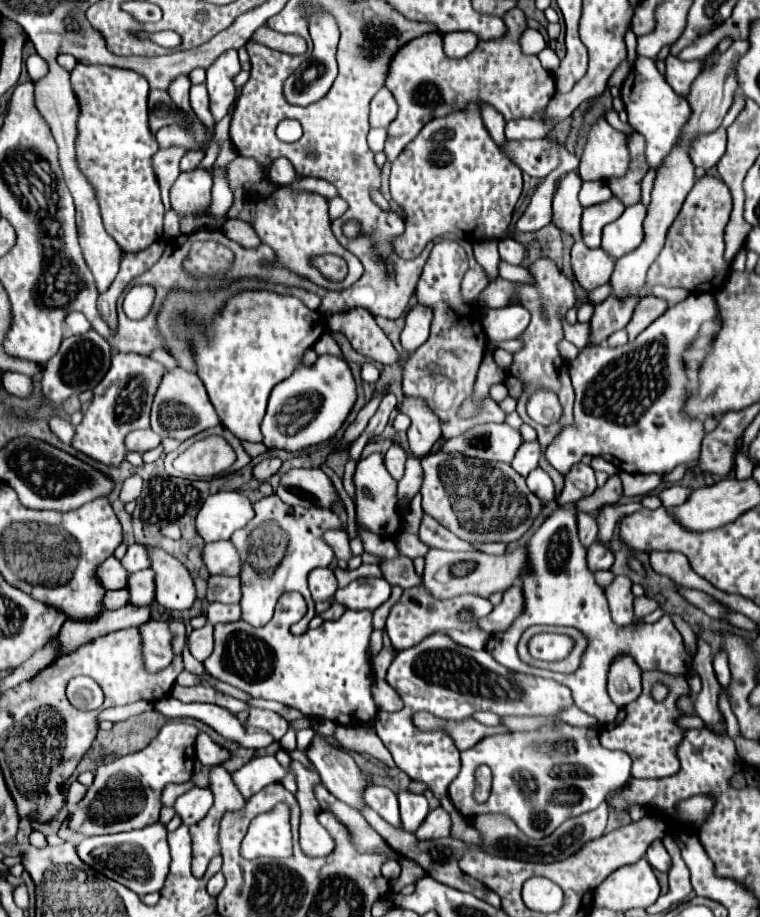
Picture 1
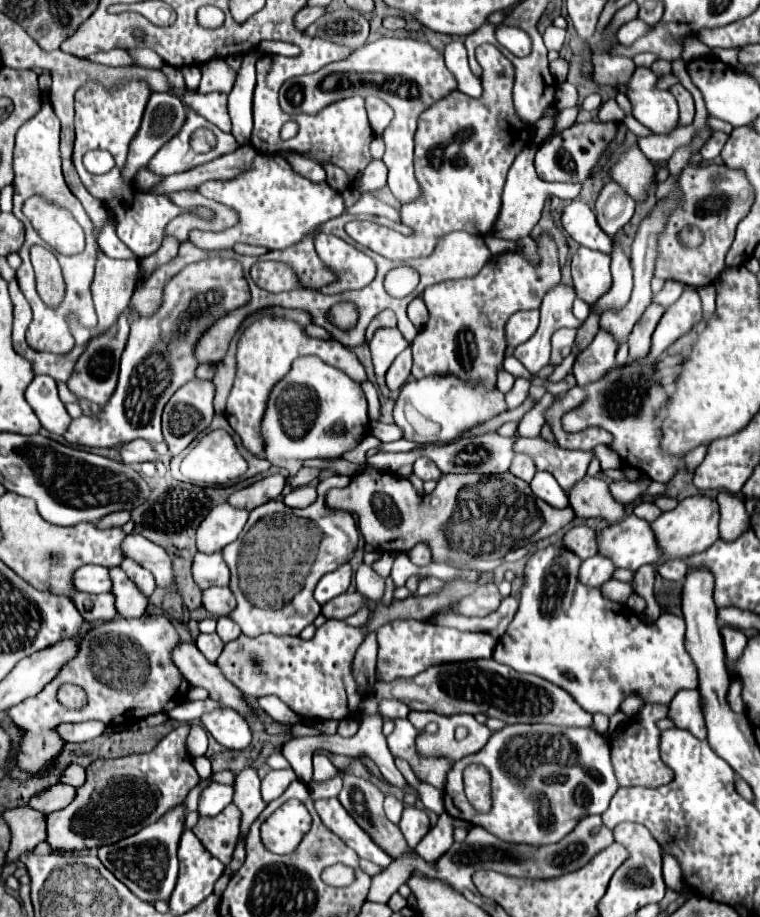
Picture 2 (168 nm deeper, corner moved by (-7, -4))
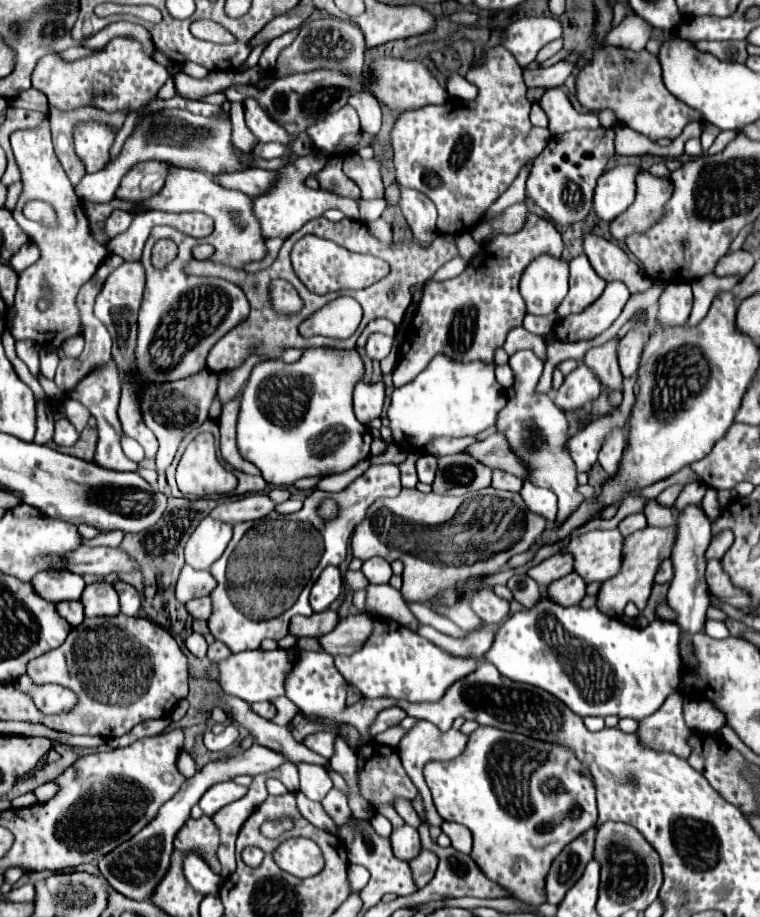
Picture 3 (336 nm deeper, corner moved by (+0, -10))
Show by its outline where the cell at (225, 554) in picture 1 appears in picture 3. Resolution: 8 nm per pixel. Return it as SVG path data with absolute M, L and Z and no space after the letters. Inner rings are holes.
M184 565L178 583L176 583L176 599L180 603L188 603L196 597L206 597L214 591L216 579L210 575L210 571L198 571L190 565Z

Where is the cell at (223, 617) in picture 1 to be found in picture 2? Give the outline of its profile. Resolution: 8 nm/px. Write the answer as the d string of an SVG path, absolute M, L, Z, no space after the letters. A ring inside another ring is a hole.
M219 617L217 619L217 635L221 637L223 643L229 643L241 635L241 629L237 623L233 623L229 617Z

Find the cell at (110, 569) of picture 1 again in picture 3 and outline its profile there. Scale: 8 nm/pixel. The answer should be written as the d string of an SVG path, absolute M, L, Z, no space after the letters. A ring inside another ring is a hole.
M40 571L36 579L32 579L32 585L38 595L52 603L80 599L86 589L84 577L70 571Z

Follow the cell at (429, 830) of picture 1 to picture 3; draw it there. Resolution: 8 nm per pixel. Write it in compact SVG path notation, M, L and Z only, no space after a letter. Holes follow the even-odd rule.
M422 849L420 855L410 861L410 867L414 871L414 881L418 881L418 887L424 887L434 877L434 871L438 867L438 857L434 851Z

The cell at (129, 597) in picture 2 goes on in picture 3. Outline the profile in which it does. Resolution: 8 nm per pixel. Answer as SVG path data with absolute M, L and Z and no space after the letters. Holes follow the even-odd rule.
M106 581L90 583L80 601L86 607L86 617L116 617L120 613L118 593Z

